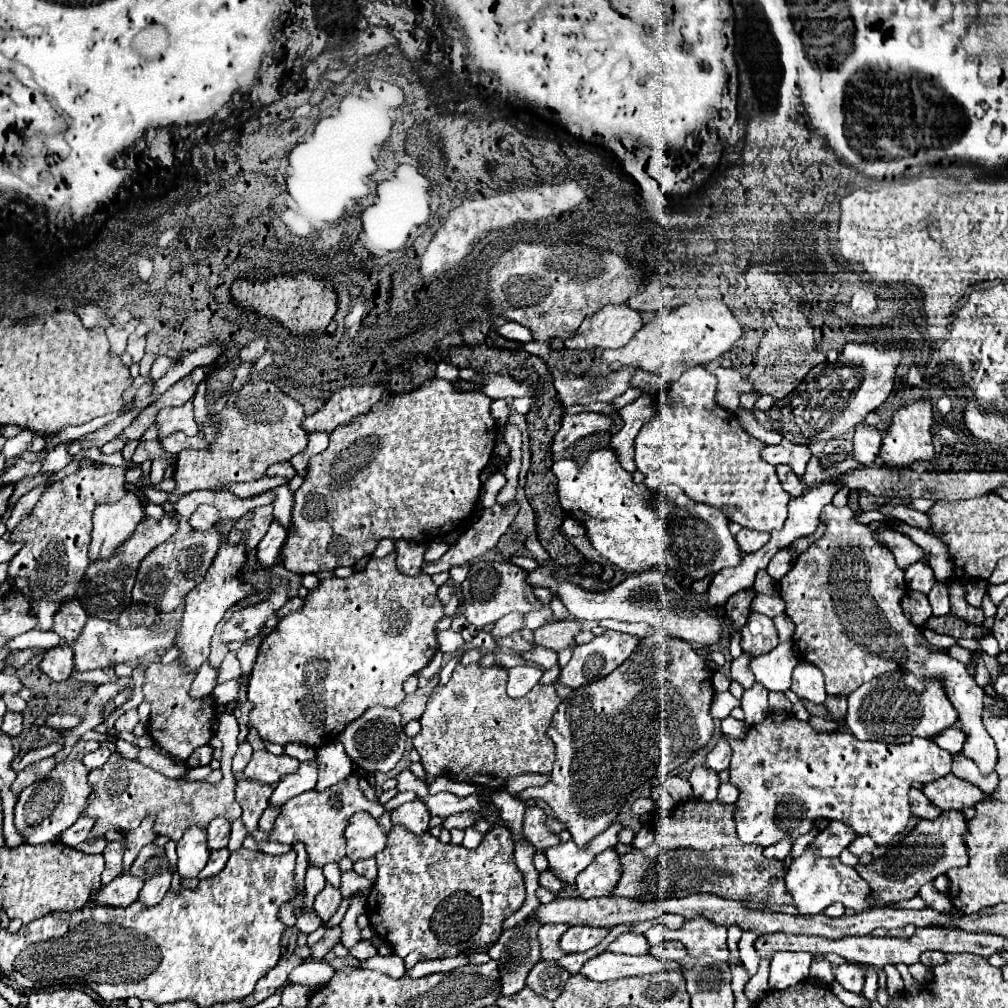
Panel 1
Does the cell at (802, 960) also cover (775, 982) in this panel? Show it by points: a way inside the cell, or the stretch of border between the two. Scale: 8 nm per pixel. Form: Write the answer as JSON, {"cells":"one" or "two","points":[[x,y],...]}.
{"cells":"one","points":[[795,969],[783,978],[774,979]]}

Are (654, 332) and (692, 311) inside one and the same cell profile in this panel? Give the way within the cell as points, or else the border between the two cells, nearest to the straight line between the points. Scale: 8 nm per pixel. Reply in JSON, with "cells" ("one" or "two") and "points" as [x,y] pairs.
{"cells":"one","points":[[657,326],[680,323]]}

